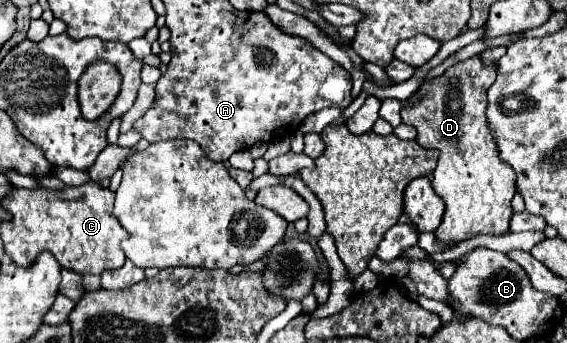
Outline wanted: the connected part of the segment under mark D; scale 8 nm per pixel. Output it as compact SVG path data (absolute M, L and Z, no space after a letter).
M472 56L468 60L456 62L442 76L422 82L422 86L412 94L408 104L402 108L402 122L418 130L416 142L420 142L424 148L440 150L438 166L432 178L432 188L444 200L446 210L444 210L442 224L438 226L434 234L438 240L446 244L462 242L476 234L506 234L508 232L508 220L512 216L510 200L516 192L516 174L500 158L500 152L496 150L496 138L486 118L486 90L494 84L496 74L498 74L498 64L486 66L480 56Z

